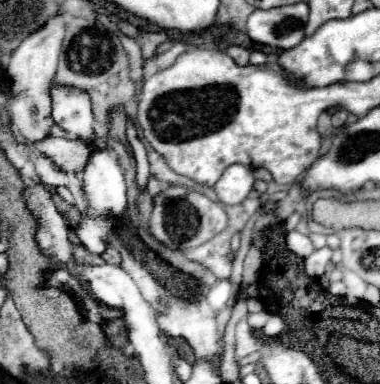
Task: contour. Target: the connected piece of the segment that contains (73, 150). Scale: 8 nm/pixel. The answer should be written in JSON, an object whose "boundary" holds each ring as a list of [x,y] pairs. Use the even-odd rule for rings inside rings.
{"boundary":[[[47,137],[43,141],[33,143],[35,151],[41,151],[45,157],[49,157],[59,171],[69,171],[69,173],[81,173],[87,165],[87,157],[99,149],[99,145],[91,143],[87,145],[85,141],[79,139],[65,139],[65,137]]]}

